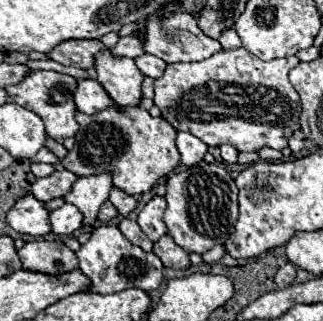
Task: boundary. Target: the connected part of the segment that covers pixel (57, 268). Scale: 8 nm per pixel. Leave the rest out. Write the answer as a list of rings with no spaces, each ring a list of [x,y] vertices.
[[[31,241],[17,251],[23,269],[59,275],[77,269],[75,253],[61,241]]]

